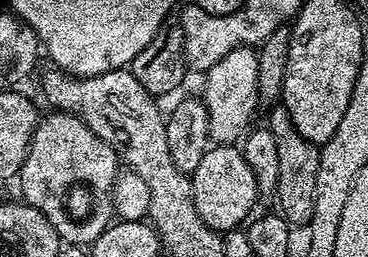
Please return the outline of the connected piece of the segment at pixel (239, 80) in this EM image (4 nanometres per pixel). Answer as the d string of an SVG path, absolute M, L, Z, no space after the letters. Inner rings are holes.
M246 46L237 47L223 57L204 76L203 102L209 114L208 138L217 145L233 145L250 130L253 110L259 107L257 95L258 52Z

